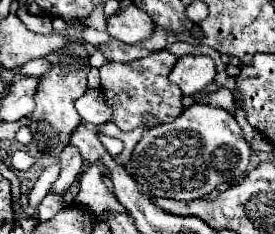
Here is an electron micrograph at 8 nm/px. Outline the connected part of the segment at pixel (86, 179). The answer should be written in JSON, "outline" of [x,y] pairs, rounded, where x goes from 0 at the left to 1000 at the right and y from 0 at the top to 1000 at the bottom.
{"outline":[[[338,705],[324,722],[309,722],[309,739],[295,748],[295,808],[273,842],[273,859],[316,902],[331,902],[338,919],[360,919],[375,902],[455,902],[469,910],[418,842],[411,825],[389,808],[389,791],[367,765],[367,705]]]}

